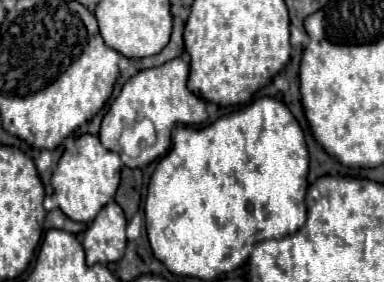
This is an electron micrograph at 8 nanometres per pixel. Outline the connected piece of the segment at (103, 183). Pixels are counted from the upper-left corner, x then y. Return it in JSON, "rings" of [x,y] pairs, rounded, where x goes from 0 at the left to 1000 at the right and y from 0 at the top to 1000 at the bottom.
{"rings":[[[219,475],[198,496],[198,532],[203,546],[182,546],[167,539],[141,624],[135,624],[135,667],[141,688],[151,702],[156,745],[193,787],[240,787],[250,773],[250,759],[260,752],[260,738],[271,723],[281,723],[297,688],[302,667],[313,652],[313,596],[318,596],[318,567],[302,539],[281,539],[255,482],[240,475]]]}

